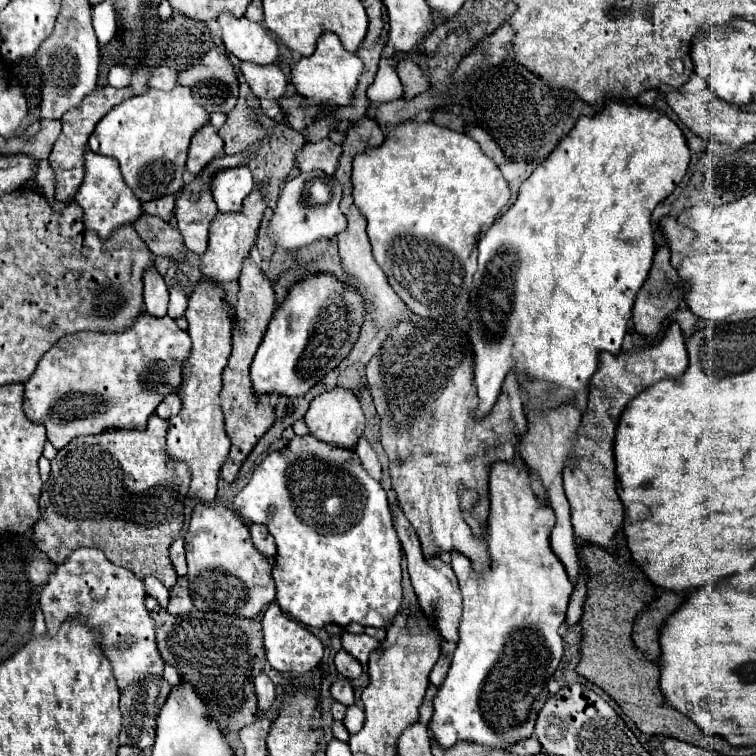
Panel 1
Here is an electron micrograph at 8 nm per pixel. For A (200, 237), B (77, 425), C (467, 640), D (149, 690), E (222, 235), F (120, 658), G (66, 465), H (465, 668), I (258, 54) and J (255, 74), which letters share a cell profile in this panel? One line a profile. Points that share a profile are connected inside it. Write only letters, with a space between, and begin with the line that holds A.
A
B
C H
D
E
F
G
I
J

